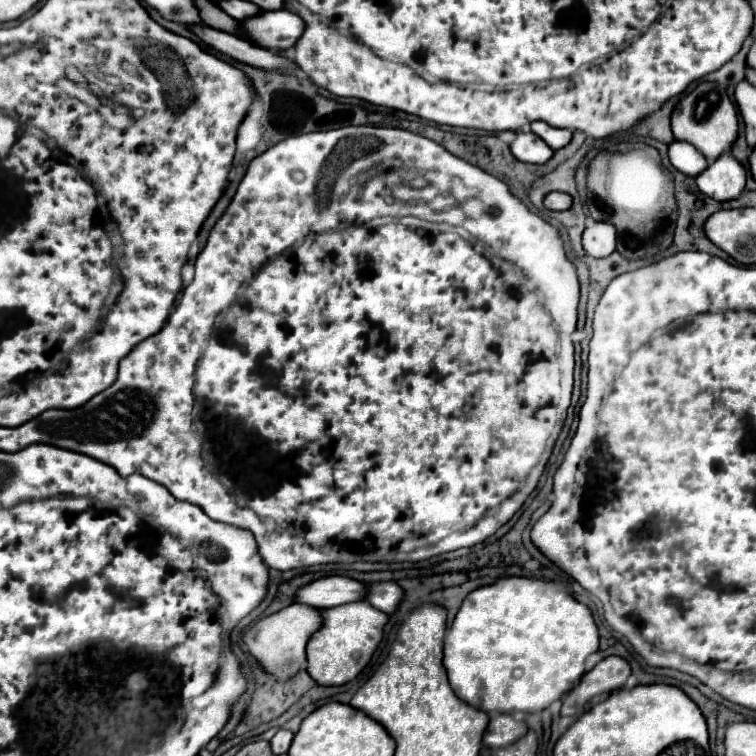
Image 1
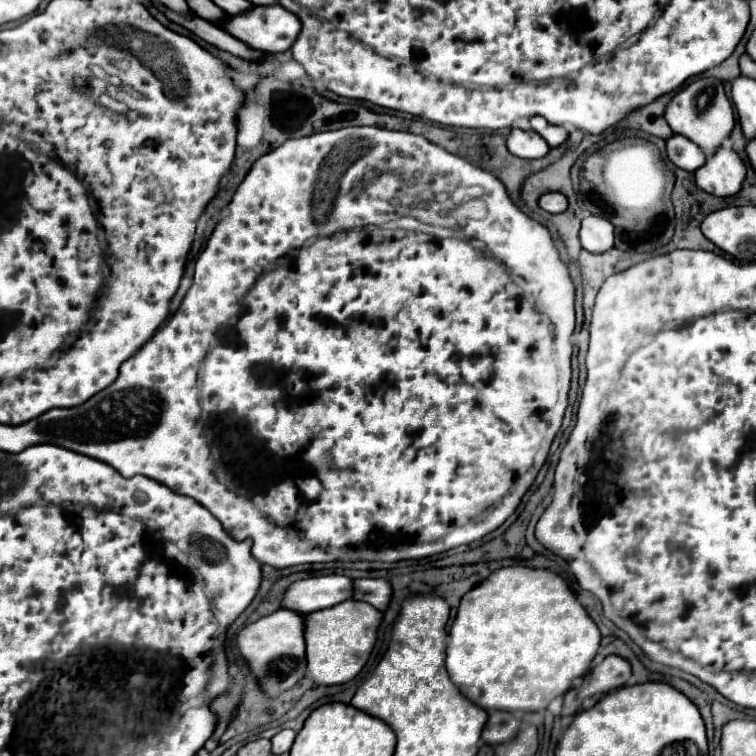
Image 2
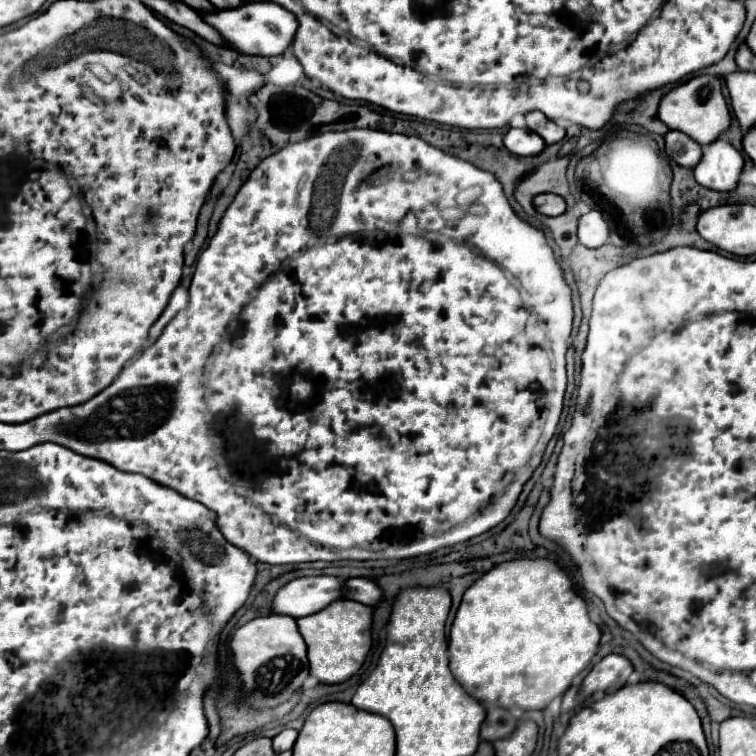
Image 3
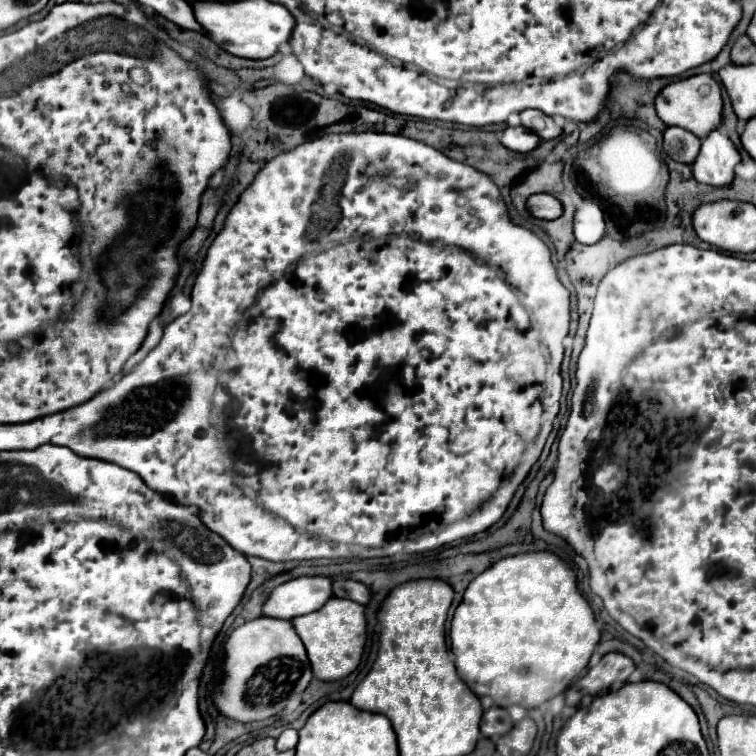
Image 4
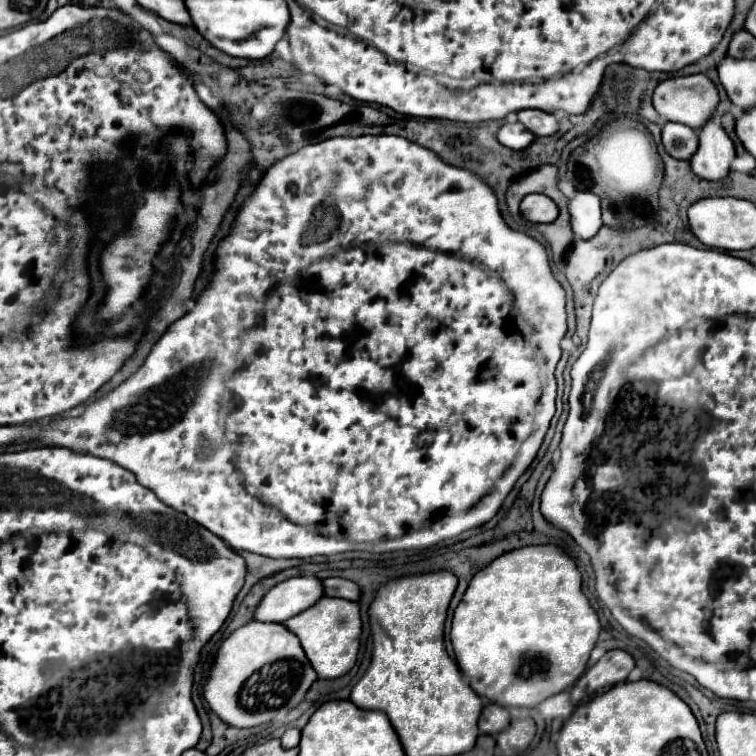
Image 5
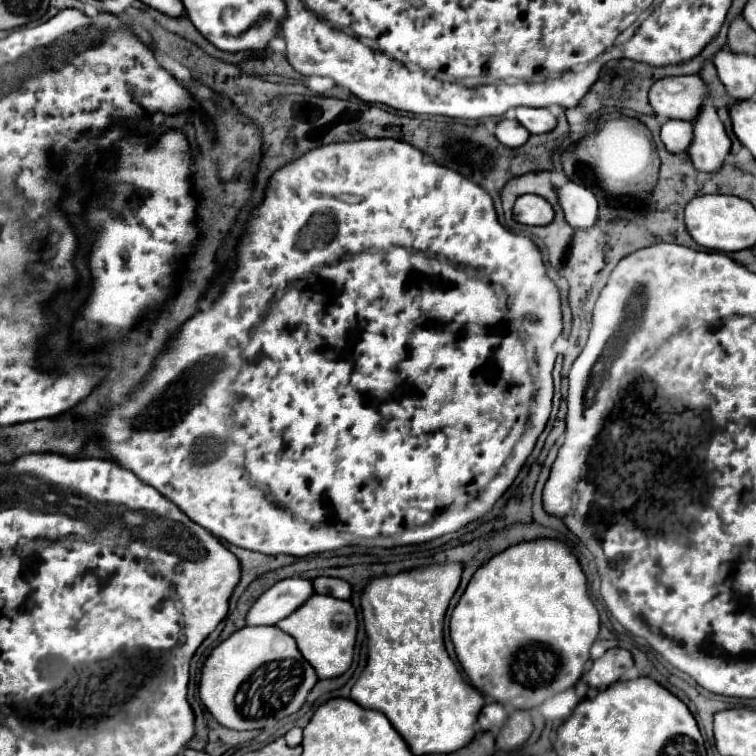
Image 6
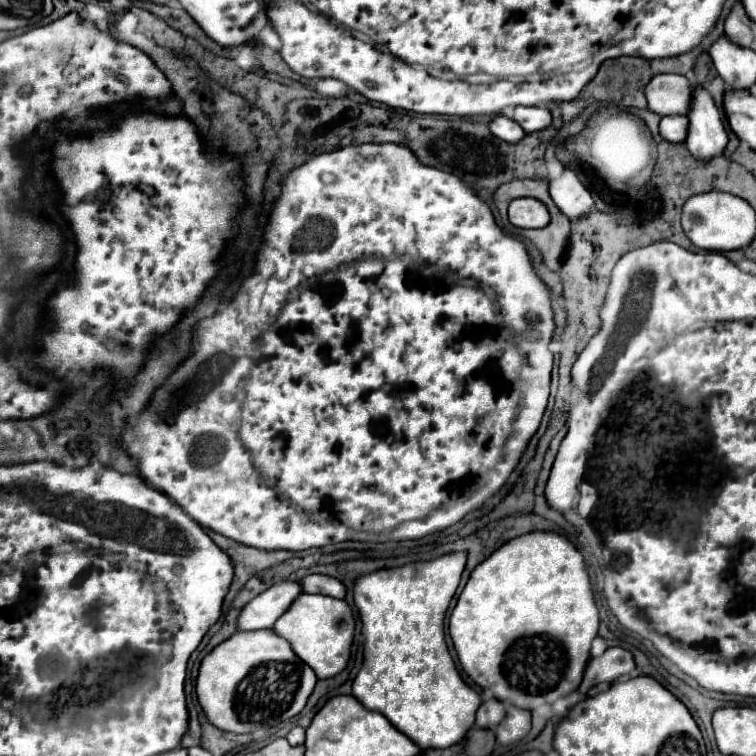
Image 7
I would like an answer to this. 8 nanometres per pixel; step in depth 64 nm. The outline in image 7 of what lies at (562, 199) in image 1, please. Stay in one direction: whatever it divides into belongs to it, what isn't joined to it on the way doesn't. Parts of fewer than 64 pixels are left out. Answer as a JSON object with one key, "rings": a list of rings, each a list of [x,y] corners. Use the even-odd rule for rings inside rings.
{"rings":[[[516,198],[508,206],[508,220],[516,228],[544,228],[550,222],[550,214],[540,204],[540,200],[532,198]]]}

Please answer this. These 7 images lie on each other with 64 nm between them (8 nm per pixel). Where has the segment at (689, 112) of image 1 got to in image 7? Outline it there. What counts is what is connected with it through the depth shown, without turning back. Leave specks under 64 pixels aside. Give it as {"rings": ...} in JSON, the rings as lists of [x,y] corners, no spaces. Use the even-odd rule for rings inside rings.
{"rings":[[[656,74],[646,84],[644,94],[648,108],[660,116],[686,114],[692,96],[692,84],[680,74]]]}

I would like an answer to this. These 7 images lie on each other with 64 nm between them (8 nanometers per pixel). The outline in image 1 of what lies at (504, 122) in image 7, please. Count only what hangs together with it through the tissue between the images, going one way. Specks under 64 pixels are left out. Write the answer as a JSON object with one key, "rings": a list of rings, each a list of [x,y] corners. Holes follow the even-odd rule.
{"rings":[[[516,132],[516,140],[510,144],[510,150],[518,160],[530,164],[544,164],[554,154],[554,150],[532,132]]]}

